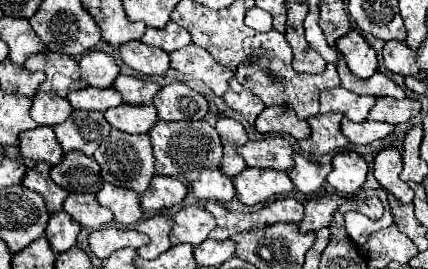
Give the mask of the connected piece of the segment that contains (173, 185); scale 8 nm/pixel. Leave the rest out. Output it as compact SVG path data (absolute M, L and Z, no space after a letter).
M153 176L151 186L141 196L141 208L147 212L159 212L183 202L187 186L173 176Z

